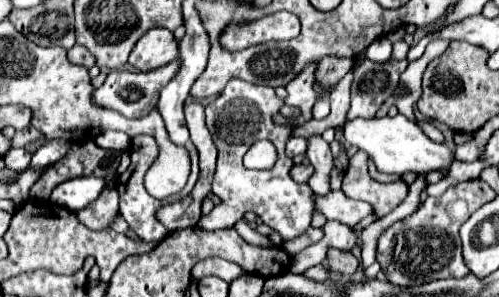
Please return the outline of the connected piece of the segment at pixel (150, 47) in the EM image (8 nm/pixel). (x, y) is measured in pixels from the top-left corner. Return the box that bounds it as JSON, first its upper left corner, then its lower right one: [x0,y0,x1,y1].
[129,28,177,72]

